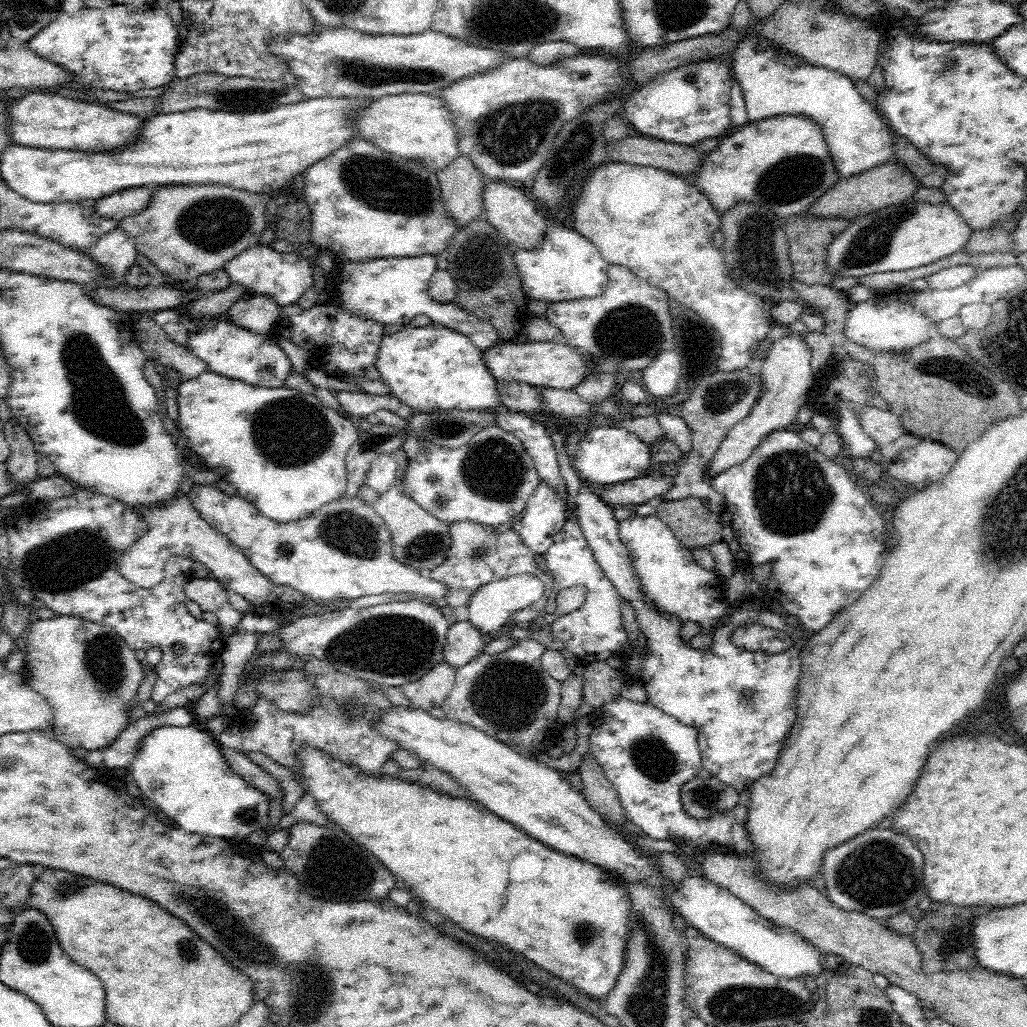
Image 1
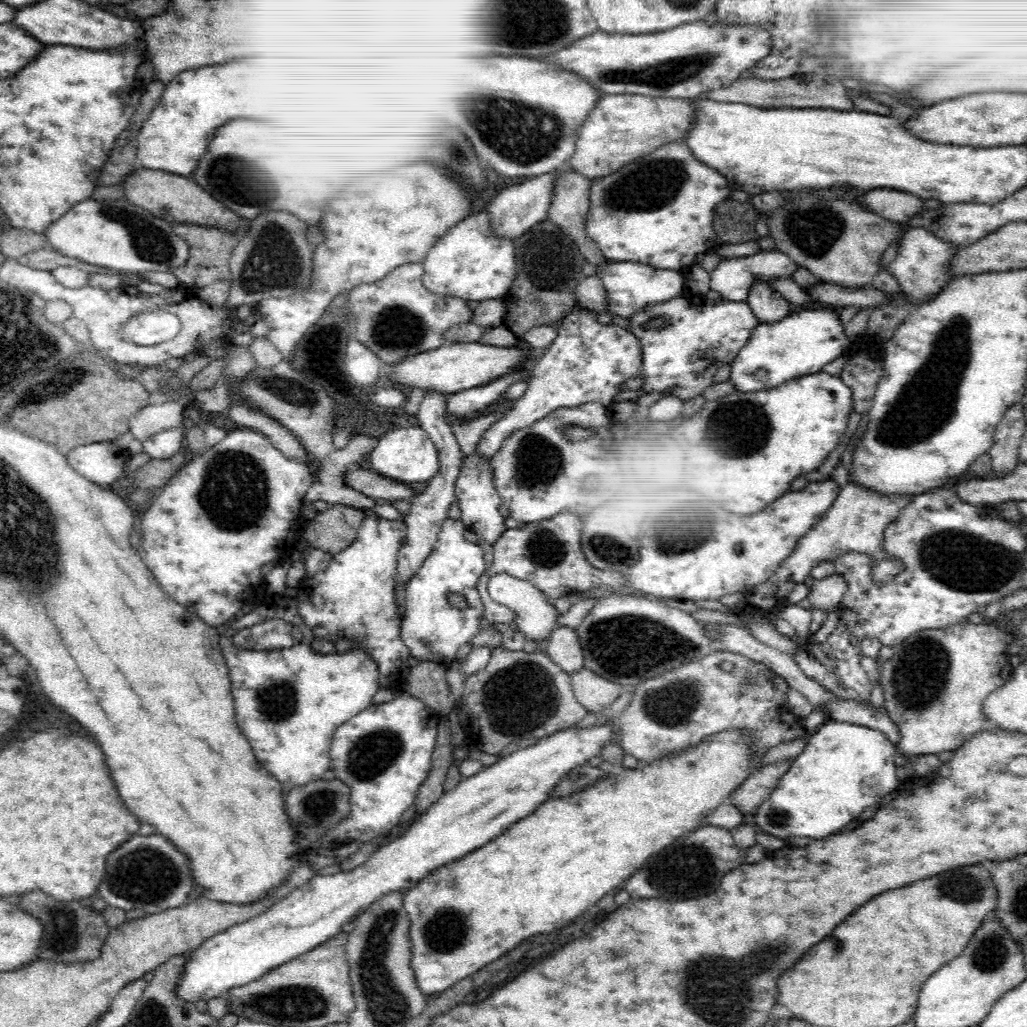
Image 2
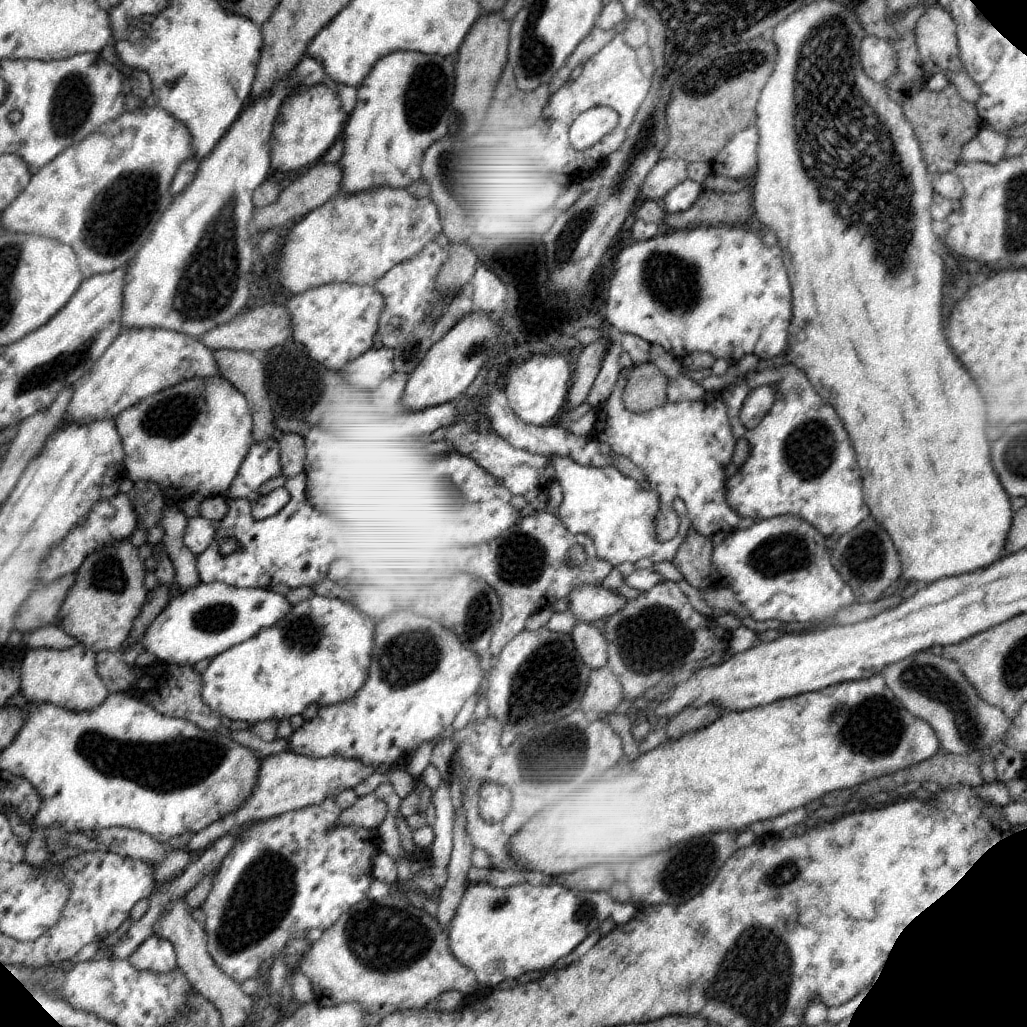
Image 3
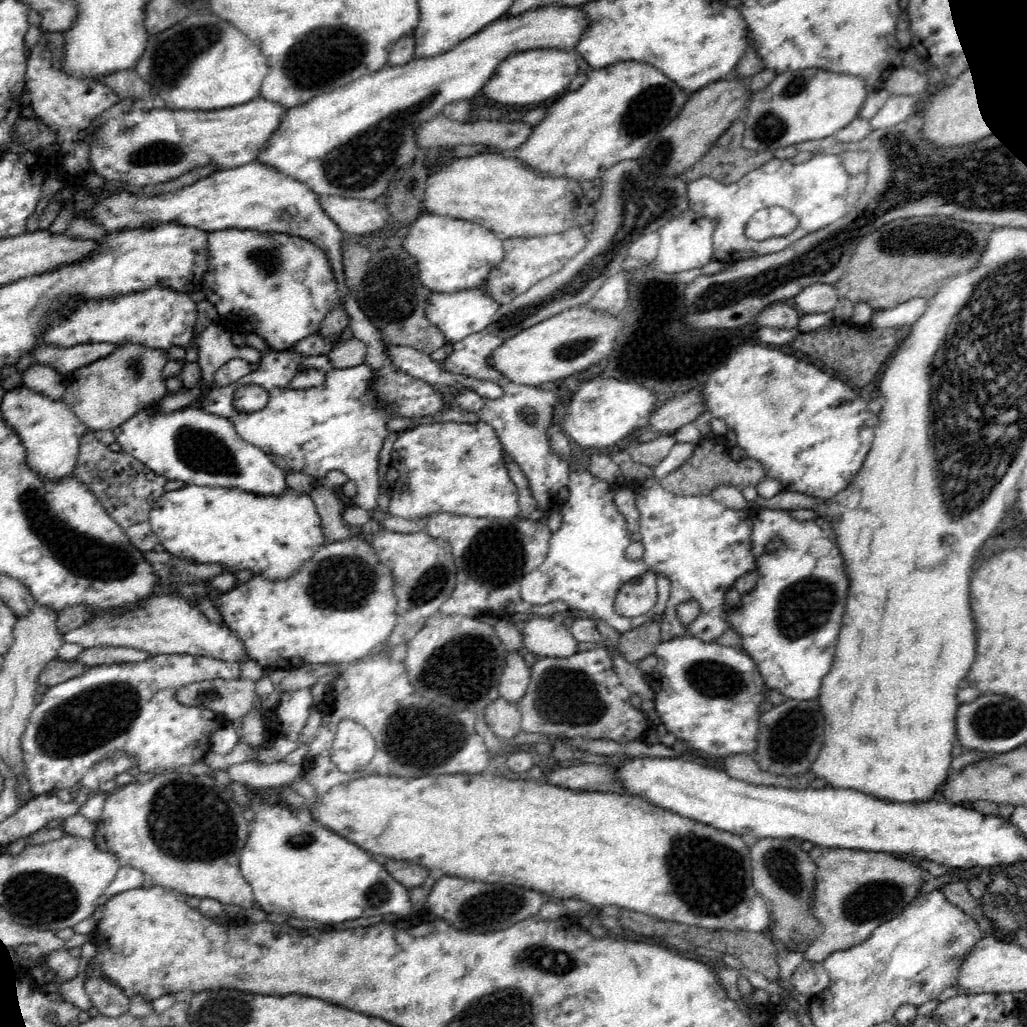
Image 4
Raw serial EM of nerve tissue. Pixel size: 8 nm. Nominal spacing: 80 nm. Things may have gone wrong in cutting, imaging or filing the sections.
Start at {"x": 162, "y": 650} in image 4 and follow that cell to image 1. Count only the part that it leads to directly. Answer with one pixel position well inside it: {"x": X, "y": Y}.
{"x": 174, "y": 529}

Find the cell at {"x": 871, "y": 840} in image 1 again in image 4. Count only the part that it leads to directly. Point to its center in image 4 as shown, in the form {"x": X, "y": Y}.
{"x": 990, "y": 724}

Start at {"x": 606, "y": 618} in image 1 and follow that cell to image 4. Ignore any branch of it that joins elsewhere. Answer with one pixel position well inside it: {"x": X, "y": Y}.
{"x": 587, "y": 557}

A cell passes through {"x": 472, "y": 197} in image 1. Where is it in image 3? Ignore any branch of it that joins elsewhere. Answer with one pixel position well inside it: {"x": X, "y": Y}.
{"x": 243, "y": 368}

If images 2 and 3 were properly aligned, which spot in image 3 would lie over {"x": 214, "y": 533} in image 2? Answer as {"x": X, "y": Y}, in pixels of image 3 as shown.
{"x": 717, "y": 294}

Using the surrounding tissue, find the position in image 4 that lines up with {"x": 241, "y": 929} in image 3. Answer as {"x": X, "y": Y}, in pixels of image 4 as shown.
{"x": 68, "y": 734}

